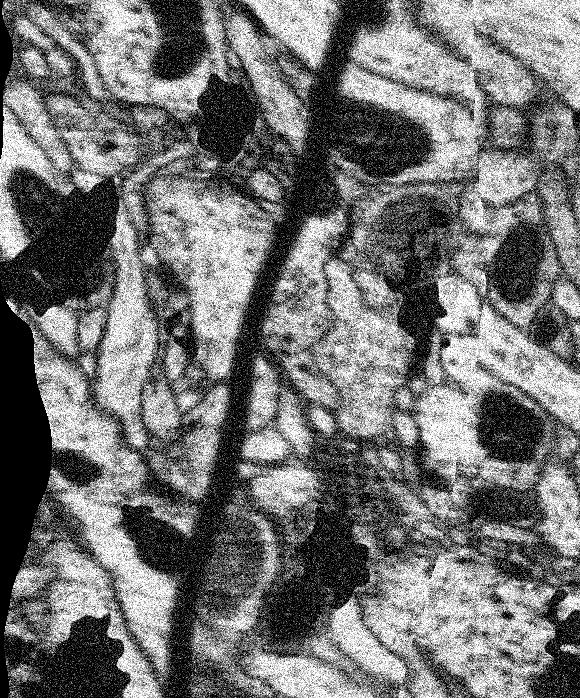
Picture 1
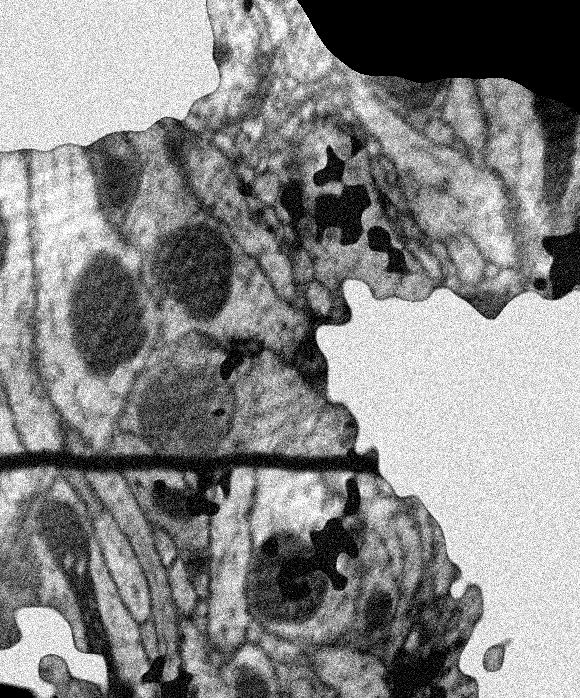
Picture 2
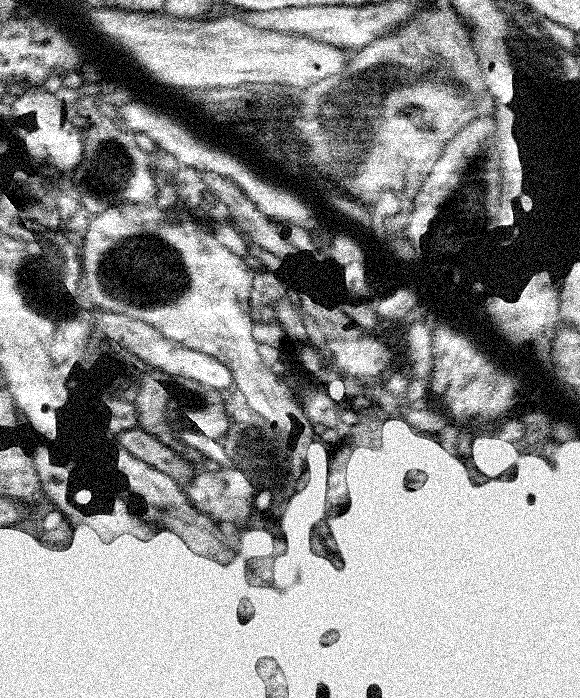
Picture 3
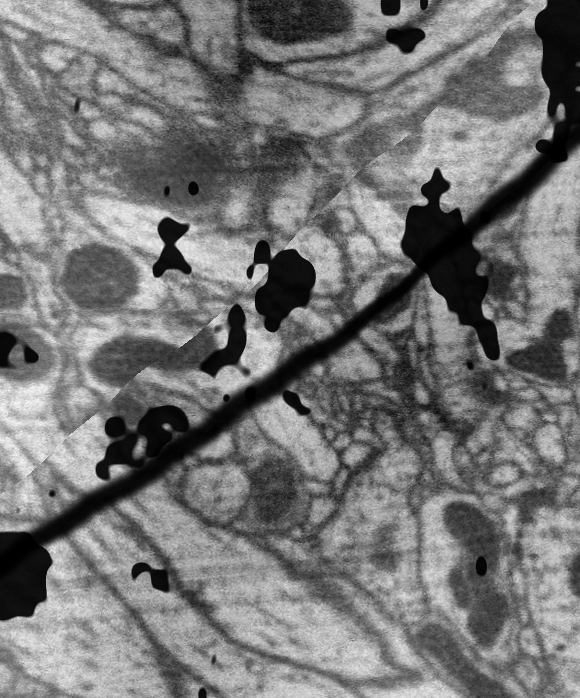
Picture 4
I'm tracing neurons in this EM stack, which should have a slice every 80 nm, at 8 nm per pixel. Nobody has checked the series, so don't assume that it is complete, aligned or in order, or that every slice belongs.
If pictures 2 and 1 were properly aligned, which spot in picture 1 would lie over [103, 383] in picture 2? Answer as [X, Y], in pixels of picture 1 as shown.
[431, 164]

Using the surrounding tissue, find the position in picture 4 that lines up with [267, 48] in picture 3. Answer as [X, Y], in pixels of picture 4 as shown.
[288, 101]

